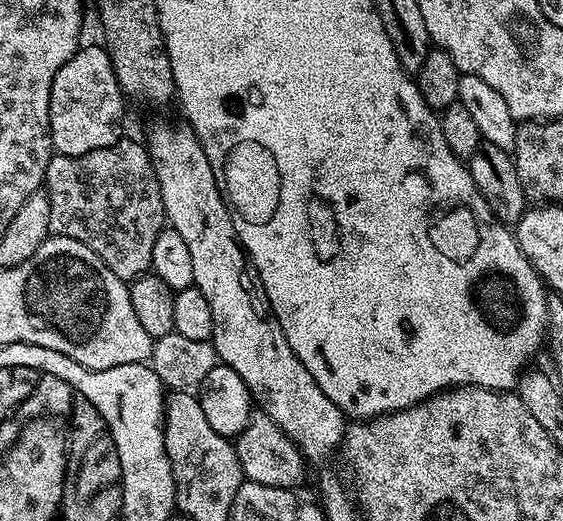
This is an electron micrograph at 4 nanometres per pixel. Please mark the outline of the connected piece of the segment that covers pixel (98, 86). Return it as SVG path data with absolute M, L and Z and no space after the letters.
M102 45L76 50L57 72L49 96L49 128L54 153L77 156L97 148L111 146L121 137L119 121L123 118L123 89L117 84L115 69Z

